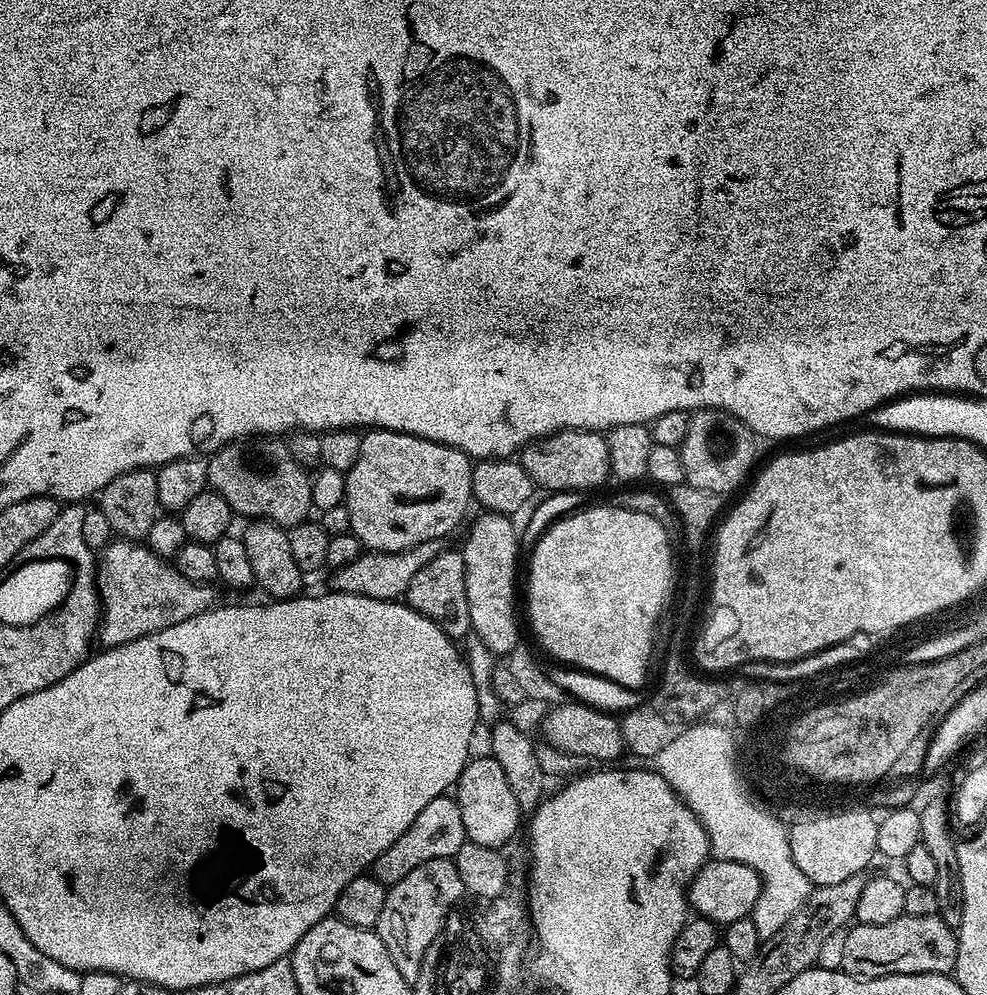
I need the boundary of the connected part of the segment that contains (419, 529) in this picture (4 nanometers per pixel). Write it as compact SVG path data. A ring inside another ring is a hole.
M373 428L365 431L360 437L361 450L358 453L358 460L354 463L344 478L346 482L346 494L344 495L344 502L348 507L350 514L350 526L352 527L352 535L359 538L361 545L365 549L374 552L401 552L410 546L418 546L418 542L430 542L431 540L438 540L447 537L447 532L452 532L456 528L456 523L463 518L468 512L468 504L473 503L472 498L472 466L473 461L462 450L451 448L445 444L439 444L433 440L427 440L421 436L411 436L405 432L391 432L385 428Z

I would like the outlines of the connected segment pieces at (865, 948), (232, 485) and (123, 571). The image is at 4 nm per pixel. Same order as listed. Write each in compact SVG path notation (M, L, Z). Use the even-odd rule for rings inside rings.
M902 915L894 918L894 922L886 922L886 926L853 923L844 932L840 968L849 976L861 978L894 974L948 974L956 967L957 939L953 925L940 919L939 915L926 918Z
M245 438L233 440L224 444L207 457L208 482L211 491L222 494L226 502L232 507L237 517L248 516L249 521L269 520L279 528L285 530L298 526L303 520L309 519L312 507L312 481L307 467L294 460L287 443L280 438Z
M113 539L99 553L98 567L95 571L95 587L100 593L100 622L98 640L104 648L117 648L119 644L134 642L146 634L154 634L158 630L166 630L166 626L178 626L178 622L186 622L186 618L194 618L213 607L212 588L206 584L190 582L183 574L178 574L175 563L163 556L155 556L143 543L131 540Z

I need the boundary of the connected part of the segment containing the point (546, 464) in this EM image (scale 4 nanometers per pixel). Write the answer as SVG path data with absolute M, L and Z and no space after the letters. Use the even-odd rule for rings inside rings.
M565 428L551 436L541 436L531 444L524 445L518 453L521 466L530 474L537 489L545 488L548 494L558 492L587 493L587 488L596 488L604 479L609 479L608 441L599 432L587 432L581 428Z

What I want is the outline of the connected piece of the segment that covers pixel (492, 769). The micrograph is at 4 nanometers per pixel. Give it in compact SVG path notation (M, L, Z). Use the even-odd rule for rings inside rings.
M484 754L477 760L476 757L469 759L462 774L456 779L454 799L458 802L458 810L462 810L462 826L466 826L468 840L473 844L503 849L519 828L521 831L520 807L506 782L506 773L491 754Z

